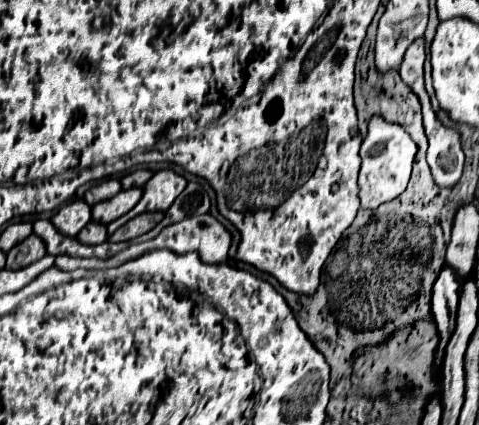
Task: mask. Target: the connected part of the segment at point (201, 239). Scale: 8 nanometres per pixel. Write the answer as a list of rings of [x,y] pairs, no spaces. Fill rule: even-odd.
[[[210,213],[202,215],[202,217],[196,217],[196,219],[184,219],[182,223],[172,223],[168,227],[164,227],[160,231],[160,235],[152,241],[146,241],[146,243],[138,243],[138,245],[132,245],[124,251],[124,255],[118,255],[118,257],[112,257],[112,259],[72,259],[68,255],[58,255],[56,257],[56,265],[62,269],[62,271],[72,271],[72,269],[102,269],[102,267],[118,267],[130,259],[136,259],[138,255],[150,251],[150,249],[170,249],[174,253],[190,253],[190,251],[198,251],[202,255],[202,259],[206,259],[206,263],[226,263],[228,261],[228,251],[230,251],[230,245],[232,245],[232,235],[230,231],[220,223],[216,221],[216,217],[212,217]]]

